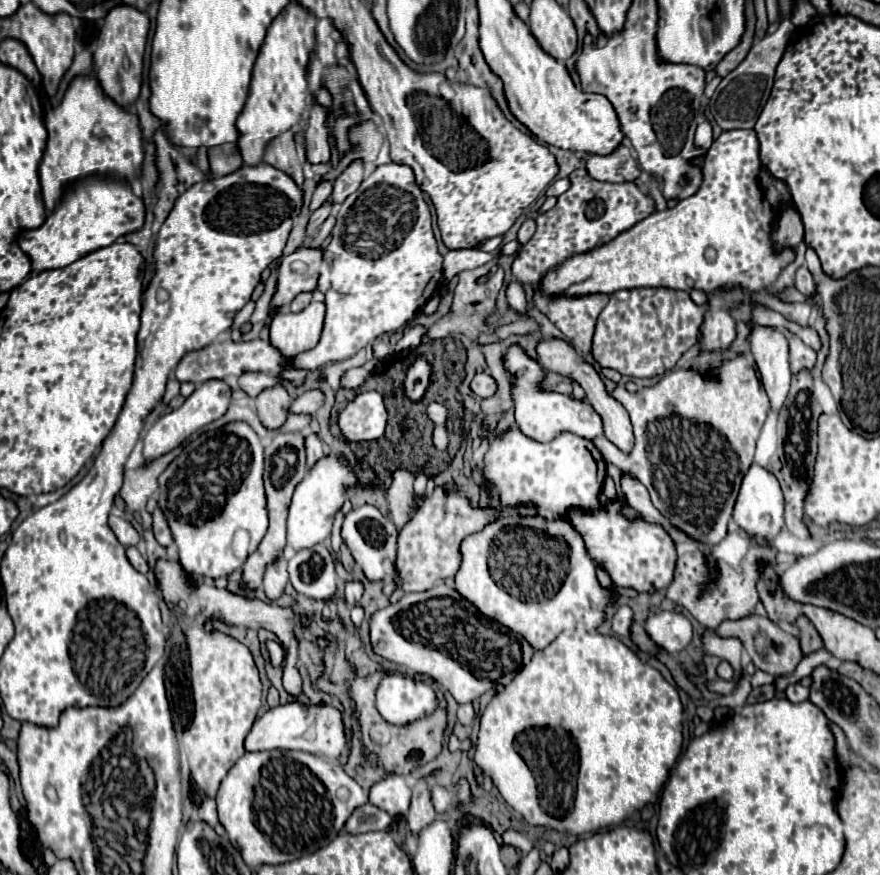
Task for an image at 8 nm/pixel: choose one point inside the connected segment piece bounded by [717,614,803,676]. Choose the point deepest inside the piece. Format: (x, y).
(772, 650)

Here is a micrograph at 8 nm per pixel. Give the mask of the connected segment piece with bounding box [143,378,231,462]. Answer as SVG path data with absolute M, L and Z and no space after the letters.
M207 380L203 382L201 386L195 388L195 392L175 410L163 414L147 432L145 432L145 438L143 438L143 456L145 456L145 462L151 462L153 458L159 458L163 454L167 454L169 450L177 448L187 436L191 436L197 428L221 418L227 408L231 404L231 388L225 380Z

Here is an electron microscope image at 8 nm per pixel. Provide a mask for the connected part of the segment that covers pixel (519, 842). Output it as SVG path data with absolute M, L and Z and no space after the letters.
M516 830L505 831L502 838L504 844L517 848L523 856L527 855L533 848L533 842Z

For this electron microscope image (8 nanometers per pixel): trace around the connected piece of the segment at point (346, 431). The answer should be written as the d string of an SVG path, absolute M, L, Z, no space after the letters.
M379 392L357 394L339 416L339 428L343 436L353 442L377 440L383 436L385 426L387 410Z

